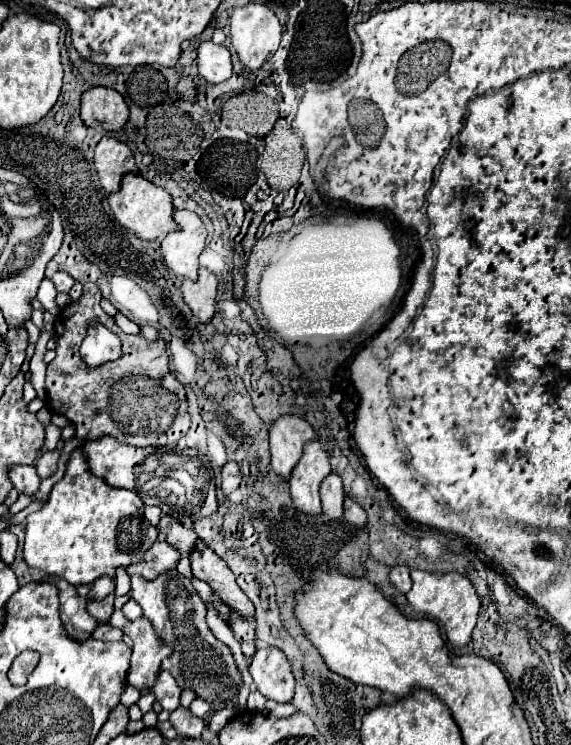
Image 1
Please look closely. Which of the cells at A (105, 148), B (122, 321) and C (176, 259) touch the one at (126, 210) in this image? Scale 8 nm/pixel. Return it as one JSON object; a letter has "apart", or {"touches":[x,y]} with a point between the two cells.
{"A":{"touches":[121,179]},"B":"apart","C":{"touches":[176,223]}}

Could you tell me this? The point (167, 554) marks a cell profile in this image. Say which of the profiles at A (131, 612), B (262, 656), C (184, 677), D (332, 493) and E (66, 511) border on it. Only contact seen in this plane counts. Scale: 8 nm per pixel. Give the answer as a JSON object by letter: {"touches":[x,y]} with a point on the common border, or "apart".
{"A":"apart","B":"apart","C":{"touches":[151,579]},"D":"apart","E":{"touches":[145,553]}}

